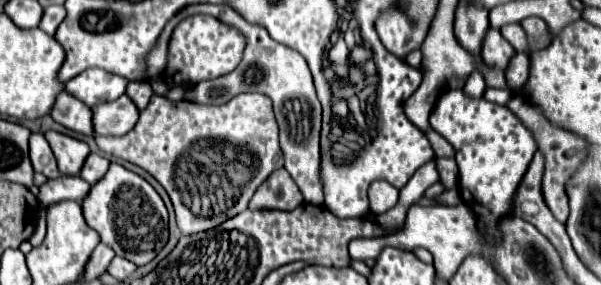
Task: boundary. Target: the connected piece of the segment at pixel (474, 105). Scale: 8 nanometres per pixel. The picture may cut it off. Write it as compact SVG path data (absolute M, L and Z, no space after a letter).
M446 91L440 95L432 111L432 129L446 137L454 147L454 157L460 169L458 187L466 205L488 225L486 243L498 245L500 231L498 219L510 213L514 191L536 153L536 141L532 133L520 123L520 119L502 105L482 99L470 99L458 91Z

